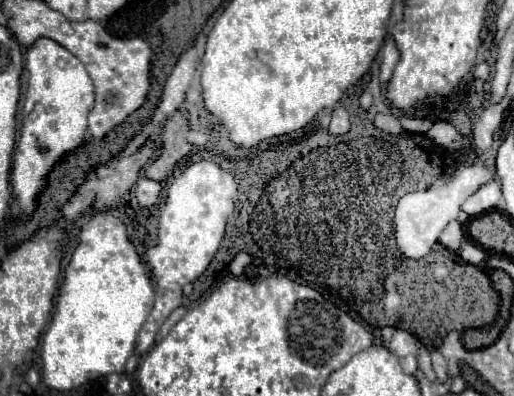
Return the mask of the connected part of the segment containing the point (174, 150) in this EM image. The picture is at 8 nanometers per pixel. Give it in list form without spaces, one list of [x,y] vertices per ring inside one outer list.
[[[173,113],[163,123],[163,131],[161,131],[163,151],[159,159],[145,169],[145,177],[155,181],[165,181],[171,175],[175,163],[181,161],[191,151],[191,143],[187,141],[187,131],[189,131],[189,123],[181,113]]]

